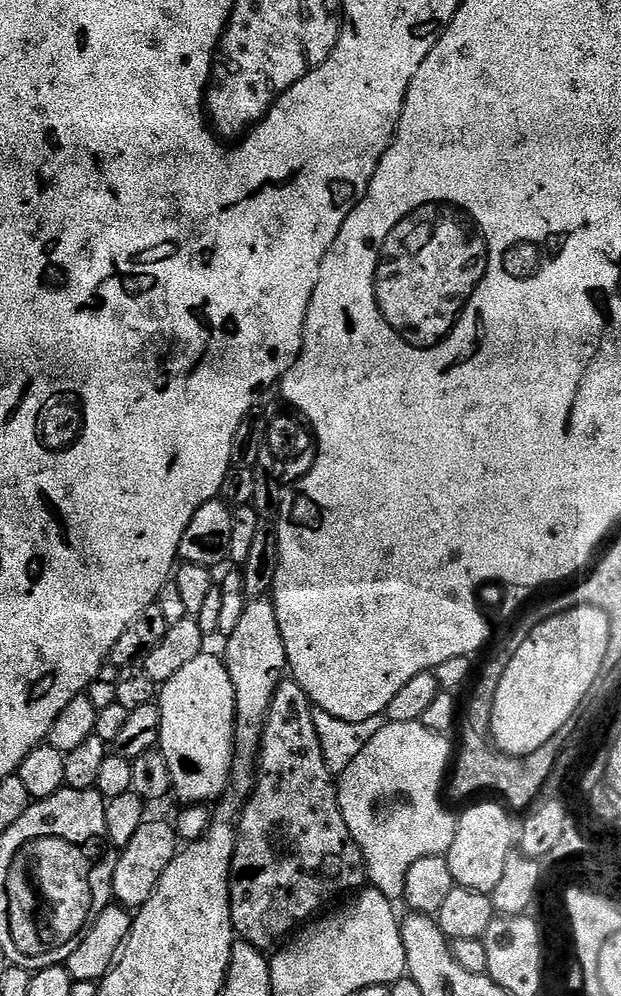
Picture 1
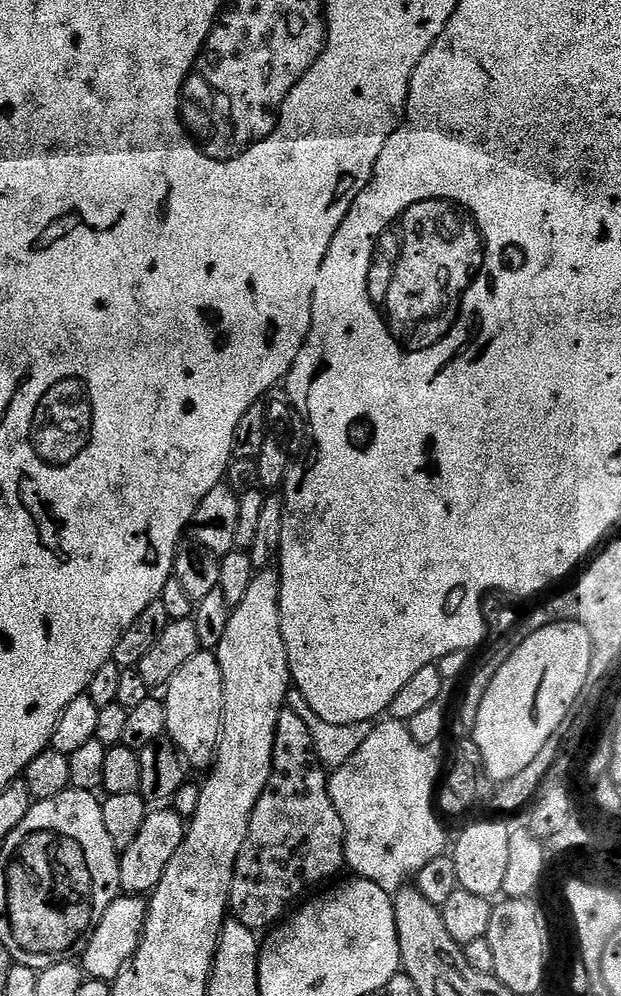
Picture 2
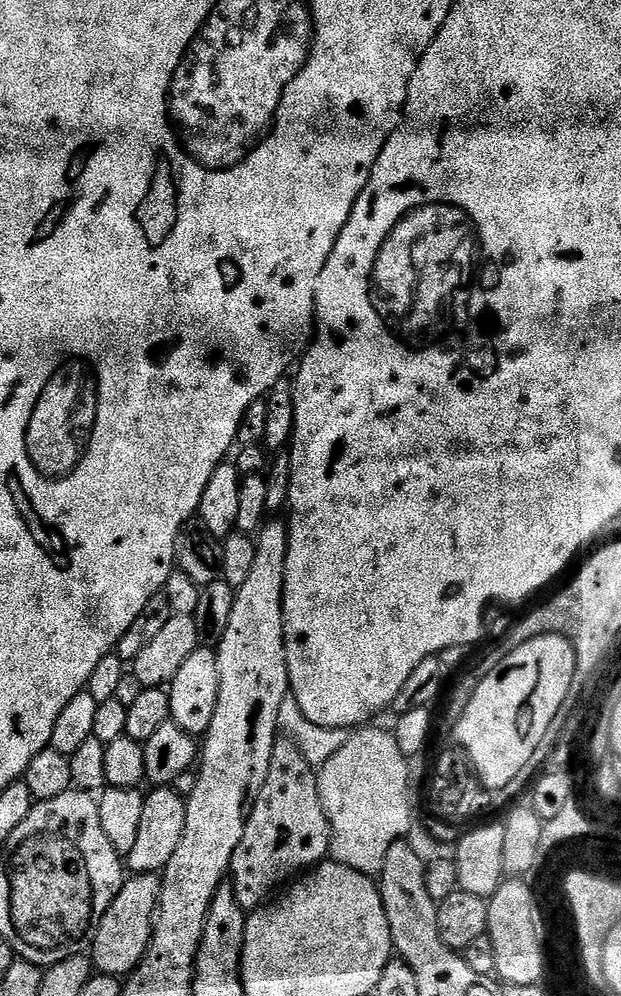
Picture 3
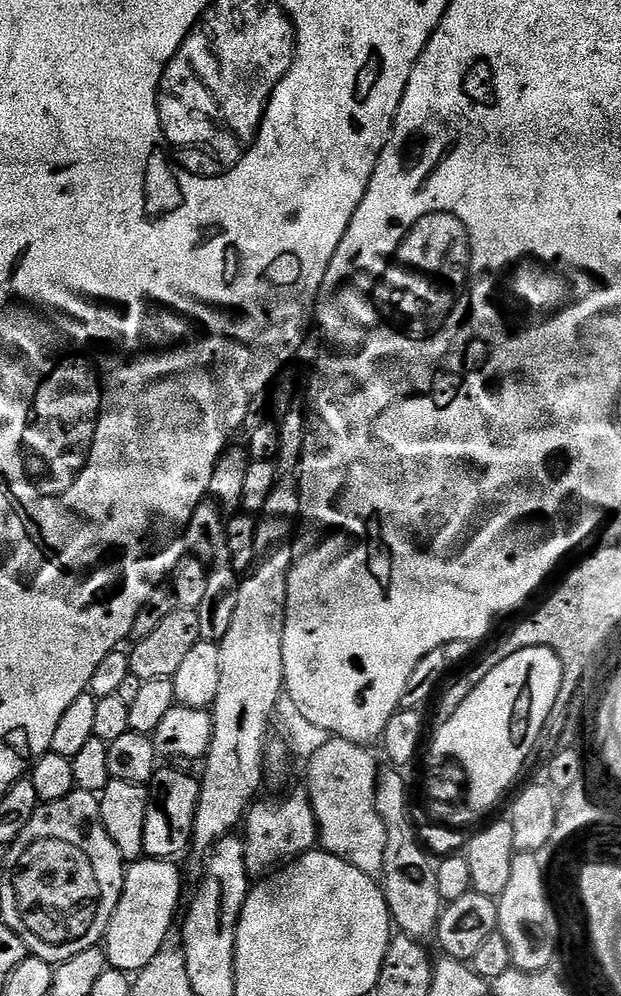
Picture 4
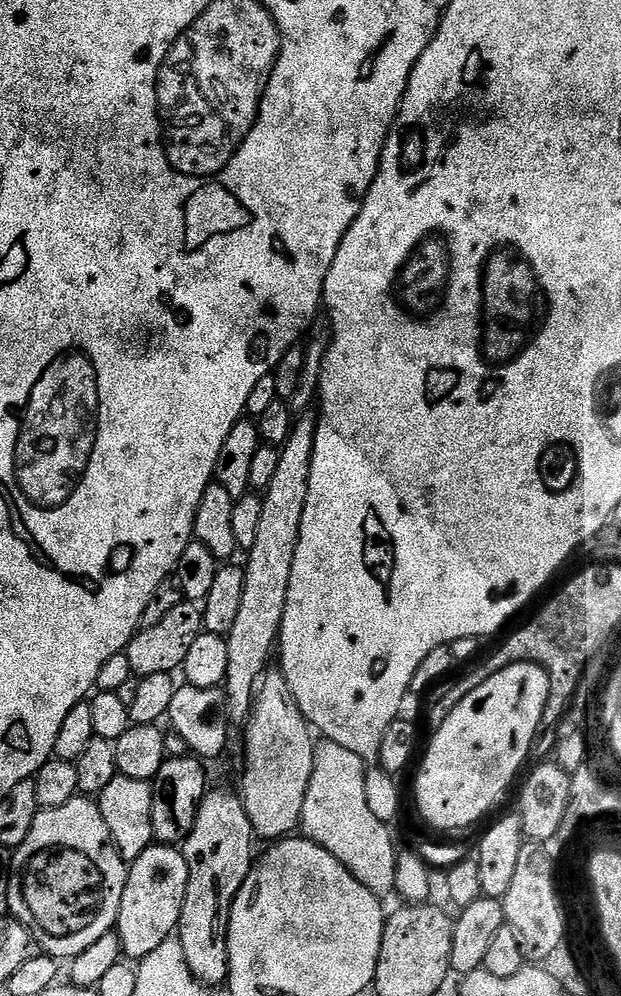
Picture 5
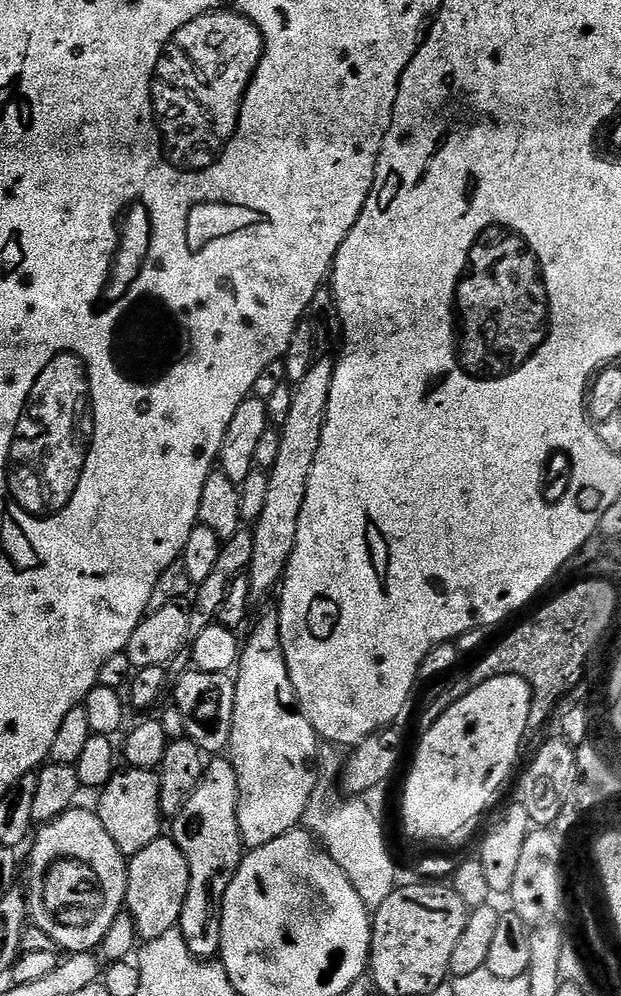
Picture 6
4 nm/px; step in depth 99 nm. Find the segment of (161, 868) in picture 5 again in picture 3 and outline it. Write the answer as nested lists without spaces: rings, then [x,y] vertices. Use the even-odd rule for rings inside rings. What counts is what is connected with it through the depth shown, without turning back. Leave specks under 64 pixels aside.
[[[155,872],[132,874],[125,879],[110,910],[106,910],[90,949],[90,959],[97,973],[124,978],[135,972],[148,953],[163,889],[164,881]]]

